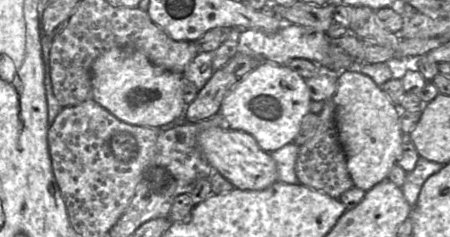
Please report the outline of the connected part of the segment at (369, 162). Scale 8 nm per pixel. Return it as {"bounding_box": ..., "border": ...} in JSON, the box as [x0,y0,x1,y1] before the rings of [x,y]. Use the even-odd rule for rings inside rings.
{"bounding_box":[332,71,404,192],"border":[[[355,71],[339,73],[332,99],[336,128],[346,156],[348,172],[354,187],[367,192],[388,179],[389,172],[401,157],[404,134],[399,120],[401,110],[369,76]]]}

